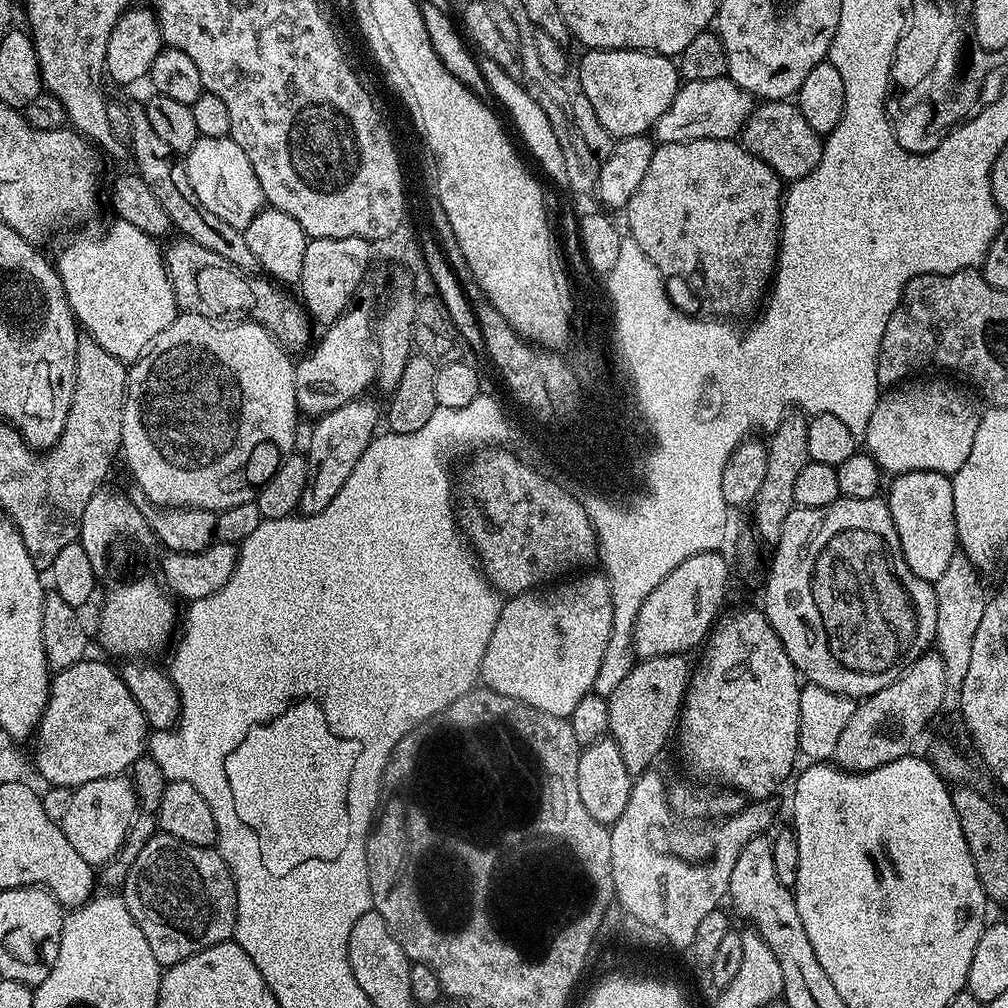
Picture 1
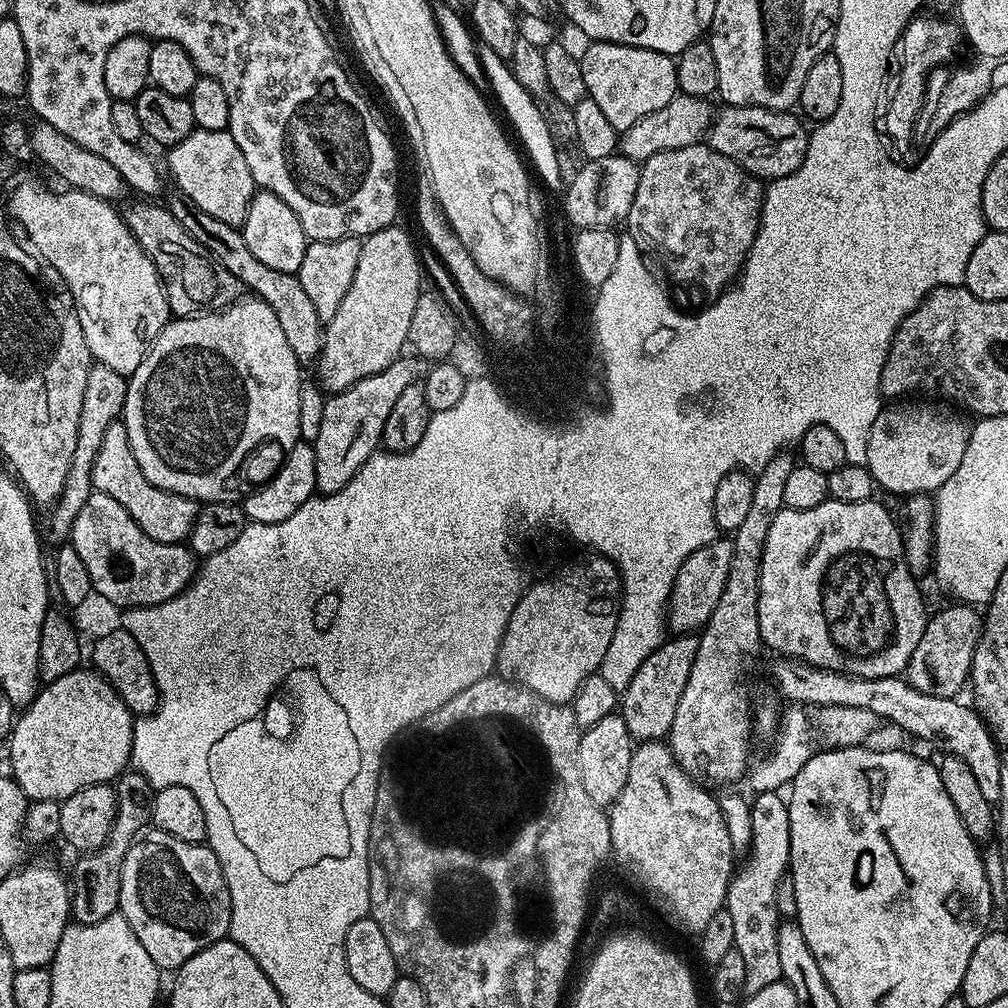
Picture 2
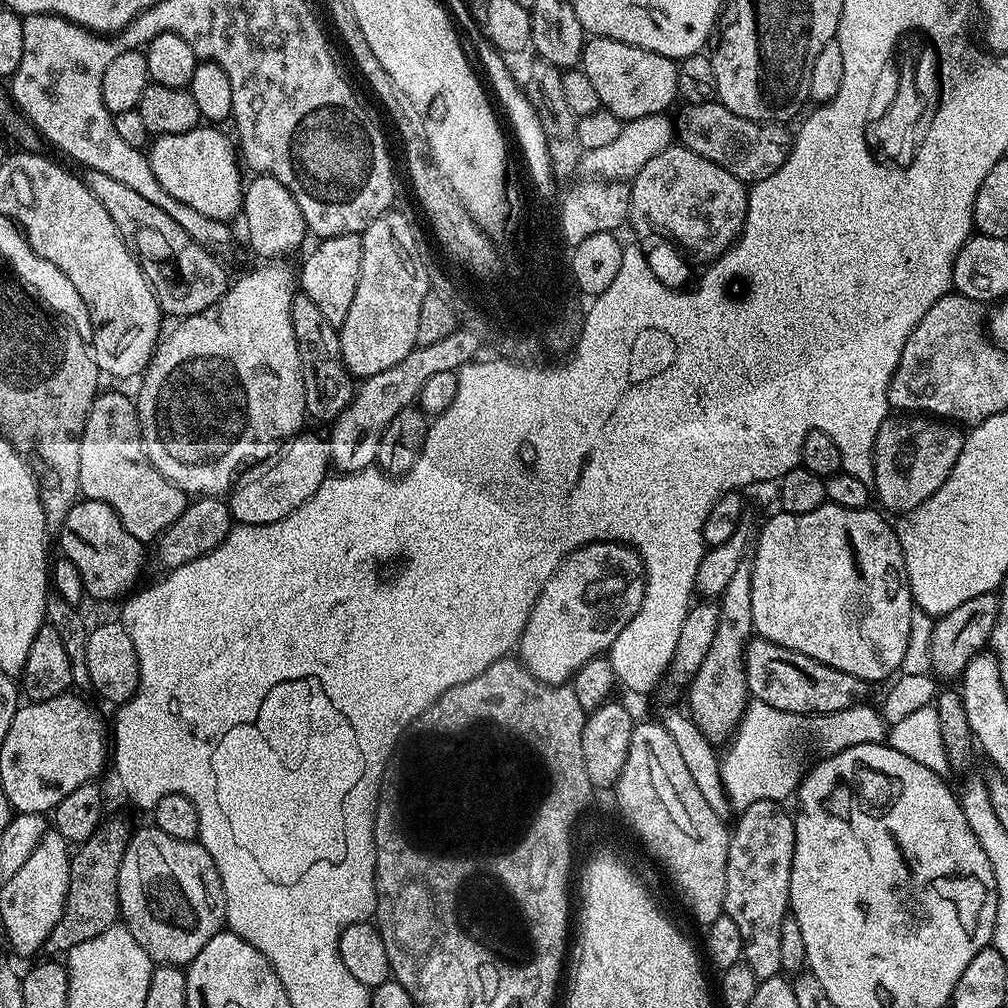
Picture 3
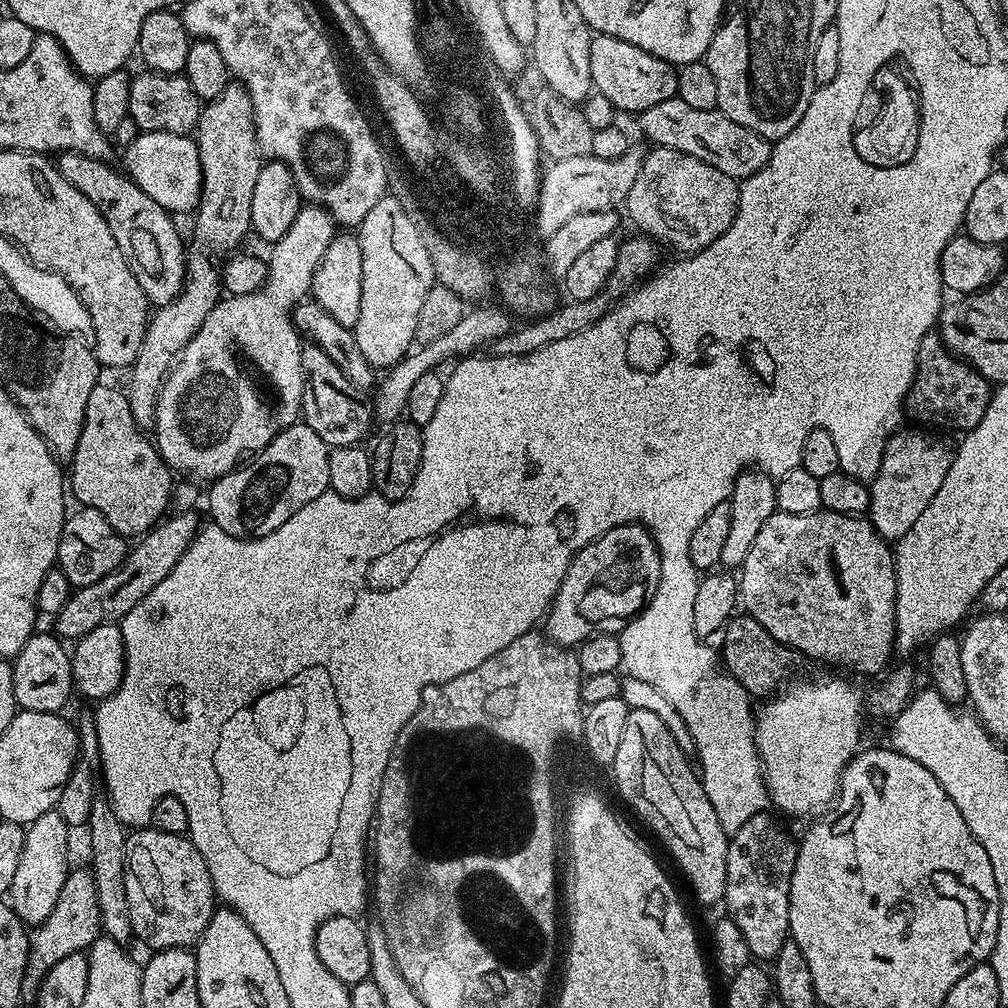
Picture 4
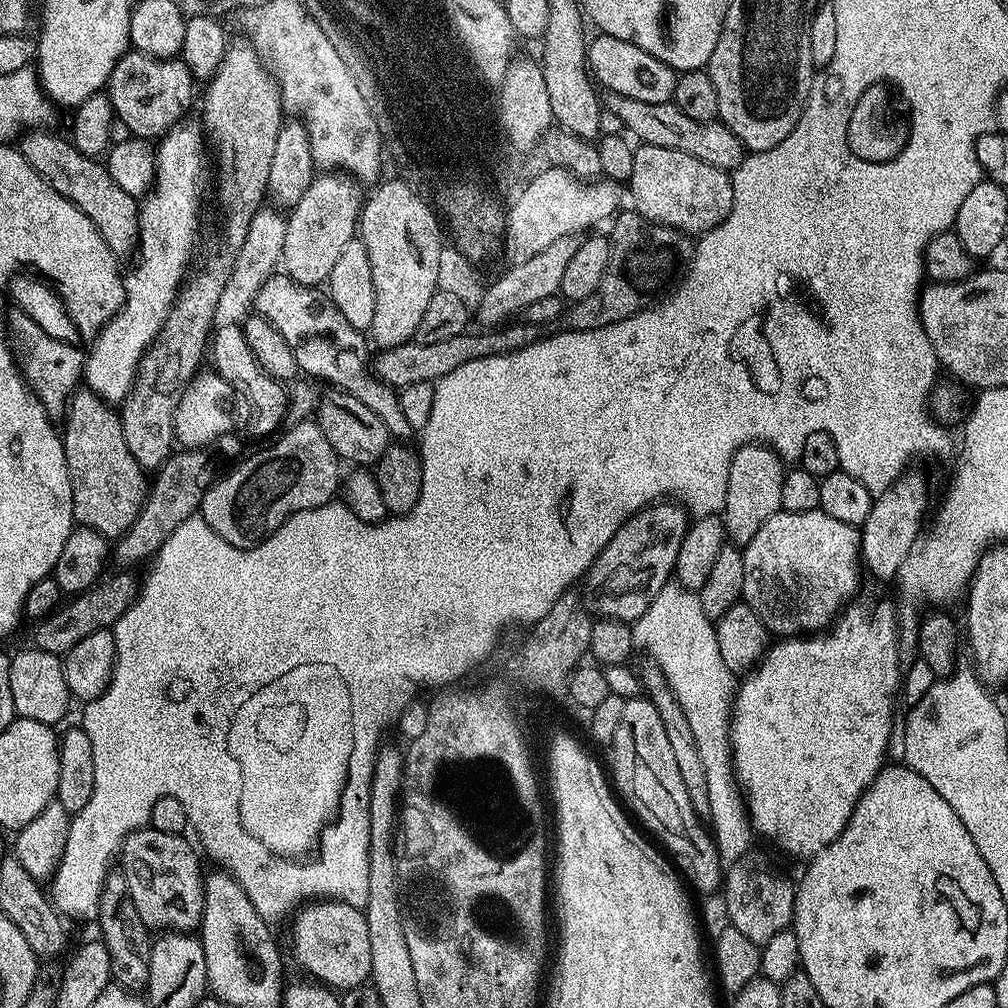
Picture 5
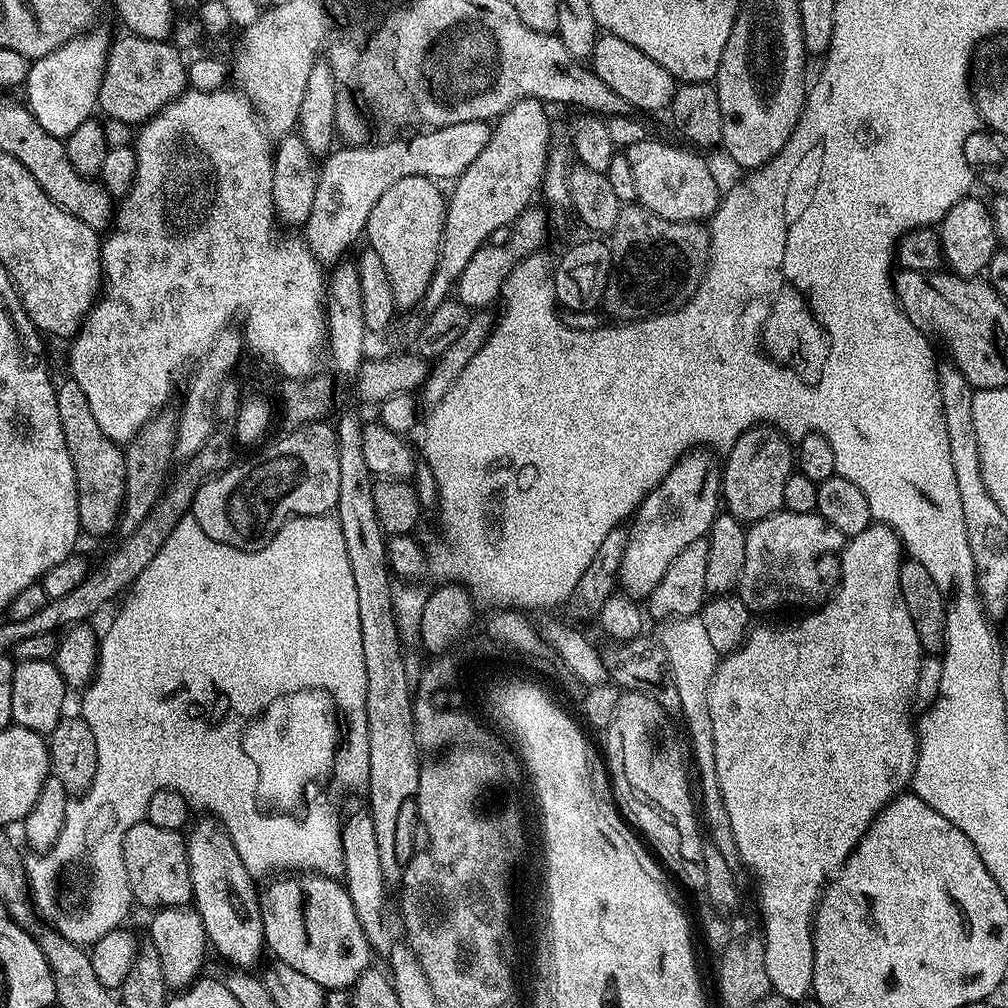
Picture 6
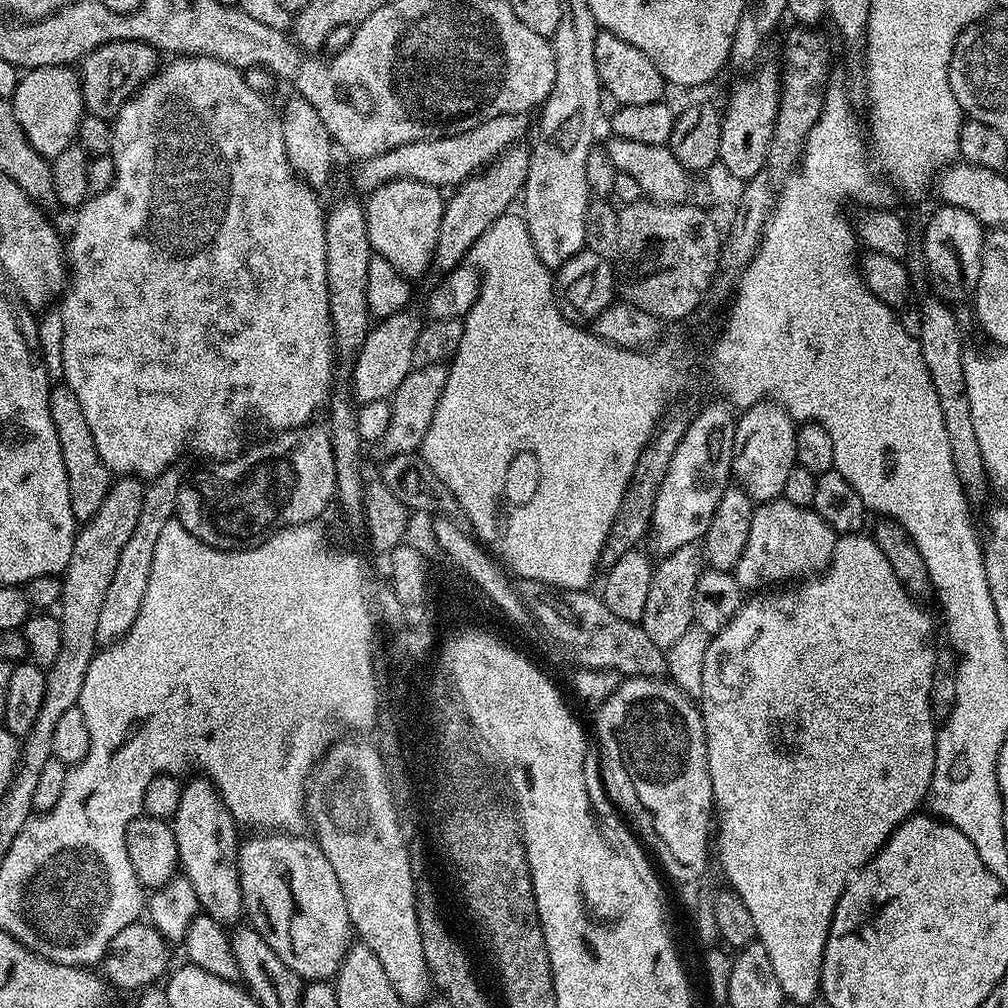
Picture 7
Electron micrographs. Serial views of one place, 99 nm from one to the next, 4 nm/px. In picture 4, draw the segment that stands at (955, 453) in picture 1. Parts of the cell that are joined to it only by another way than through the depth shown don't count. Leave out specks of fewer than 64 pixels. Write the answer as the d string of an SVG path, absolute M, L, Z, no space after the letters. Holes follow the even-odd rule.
M904 431L889 436L878 474L870 482L872 497L867 515L876 533L889 542L901 540L906 530L914 526L918 514L930 506L930 498L942 490L942 481L946 479L946 474L950 474L954 455L953 449L948 449L947 442L936 436Z

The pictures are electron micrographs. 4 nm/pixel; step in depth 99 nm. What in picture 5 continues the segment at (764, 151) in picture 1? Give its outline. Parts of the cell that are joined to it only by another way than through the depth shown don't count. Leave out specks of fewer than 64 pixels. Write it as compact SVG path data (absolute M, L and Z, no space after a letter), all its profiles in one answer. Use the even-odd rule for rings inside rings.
M605 91L602 104L607 112L614 114L622 122L624 130L631 133L640 144L682 150L682 154L694 154L694 158L725 170L734 169L744 161L744 143L729 128L719 122L703 124L694 118L686 118L686 114L682 114L682 110L674 102L638 102L635 98L626 98L626 94Z

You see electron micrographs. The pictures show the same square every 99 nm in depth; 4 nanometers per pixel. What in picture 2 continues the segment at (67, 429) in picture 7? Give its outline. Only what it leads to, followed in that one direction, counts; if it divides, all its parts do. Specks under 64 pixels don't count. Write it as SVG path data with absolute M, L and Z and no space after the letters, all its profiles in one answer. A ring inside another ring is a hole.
M123 422L112 423L106 434L102 434L102 444L98 446L98 454L92 463L92 487L115 498L126 509L126 514L142 526L145 534L154 538L154 542L185 543L201 510L197 501L162 490L144 477L134 458L134 450L130 450L130 437Z

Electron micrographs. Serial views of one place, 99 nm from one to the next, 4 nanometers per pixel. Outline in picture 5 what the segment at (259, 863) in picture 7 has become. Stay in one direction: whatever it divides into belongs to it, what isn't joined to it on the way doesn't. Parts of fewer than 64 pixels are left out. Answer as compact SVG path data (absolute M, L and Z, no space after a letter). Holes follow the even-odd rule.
M327 898L305 903L300 910L292 924L292 952L309 972L305 973L333 990L361 987L372 974L367 915L354 906Z

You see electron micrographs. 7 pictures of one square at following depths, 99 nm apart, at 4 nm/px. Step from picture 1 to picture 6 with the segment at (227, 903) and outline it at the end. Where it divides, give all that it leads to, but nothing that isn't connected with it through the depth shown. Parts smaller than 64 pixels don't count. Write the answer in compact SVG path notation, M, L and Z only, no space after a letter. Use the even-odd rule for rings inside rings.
M147 822L130 826L124 839L124 861L132 899L137 905L145 904L151 910L159 910L192 904L188 845L180 832L162 830L162 826Z

